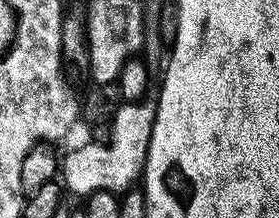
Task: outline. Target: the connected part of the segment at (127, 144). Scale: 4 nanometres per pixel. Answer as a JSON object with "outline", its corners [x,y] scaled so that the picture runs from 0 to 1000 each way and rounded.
{"outline":[[[559,445],[509,450],[498,468],[448,468],[398,541],[405,601],[391,615],[380,670],[290,670],[280,688],[254,693],[237,725],[229,711],[211,780],[229,867],[391,876],[423,899],[480,867],[509,830],[520,789],[520,739],[541,679],[541,624],[559,560]]]}

